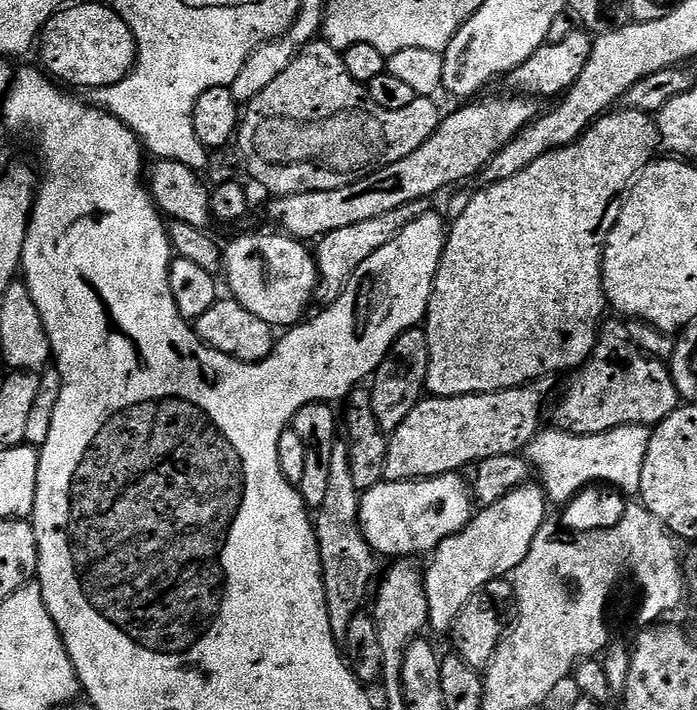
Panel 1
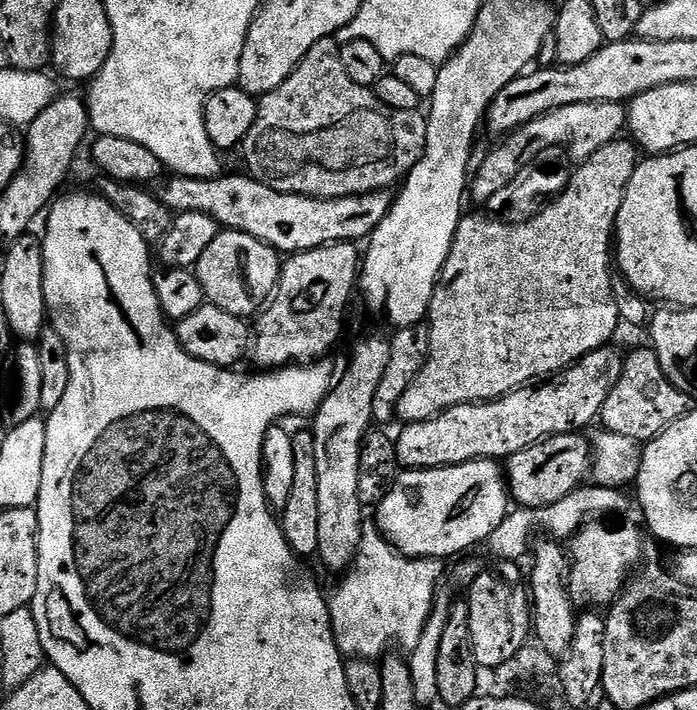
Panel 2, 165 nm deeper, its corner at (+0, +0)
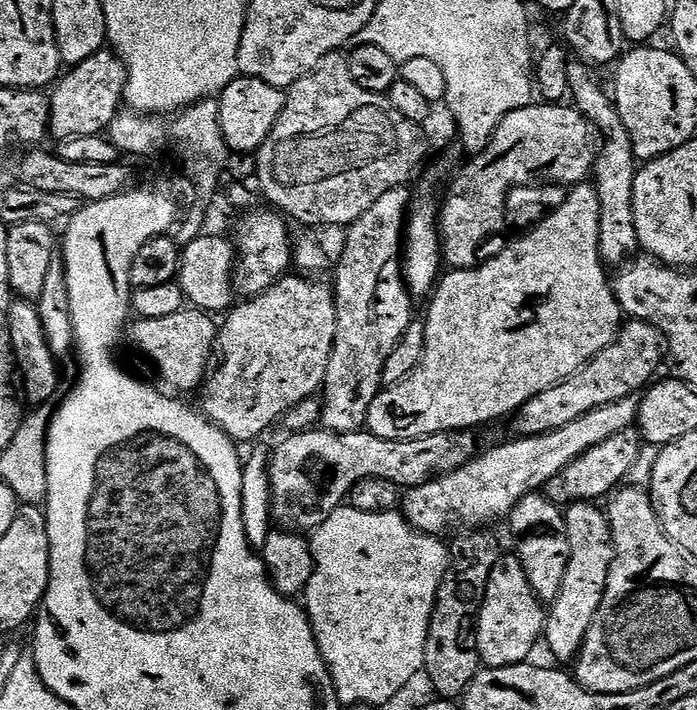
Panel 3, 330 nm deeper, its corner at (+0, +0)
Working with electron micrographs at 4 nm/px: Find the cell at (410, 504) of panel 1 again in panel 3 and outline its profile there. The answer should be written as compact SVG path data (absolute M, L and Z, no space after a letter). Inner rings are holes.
M627 396L618 402L610 402L610 406L598 406L590 410L590 414L582 414L582 418L566 422L566 426L558 426L558 430L537 436L520 436L489 452L481 451L458 470L445 472L443 476L407 489L402 496L402 515L419 532L429 534L444 534L451 520L472 524L468 526L484 526L487 520L503 521L523 496L543 489L554 474L570 466L570 462L590 450L590 446L633 427L639 409L640 400L636 396Z

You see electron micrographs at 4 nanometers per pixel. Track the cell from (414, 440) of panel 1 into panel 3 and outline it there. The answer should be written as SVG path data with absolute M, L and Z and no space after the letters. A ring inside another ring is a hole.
M629 319L616 333L616 339L610 342L610 346L603 348L579 372L556 387L530 398L530 402L520 407L514 416L517 433L520 436L537 436L558 430L558 426L566 426L566 422L574 422L574 418L582 418L582 414L590 414L590 410L598 406L610 406L610 402L636 396L639 388L647 389L653 383L663 356L666 356L664 335L646 320Z

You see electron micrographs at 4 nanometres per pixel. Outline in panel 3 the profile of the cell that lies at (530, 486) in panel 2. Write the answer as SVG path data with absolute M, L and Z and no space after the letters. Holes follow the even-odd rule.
M633 426L622 430L618 434L606 438L604 442L590 446L590 450L586 450L581 456L574 458L574 462L570 462L570 466L566 466L548 480L542 491L548 499L561 506L575 504L578 500L603 501L627 479L631 466L638 459L641 445L642 437L639 427Z

